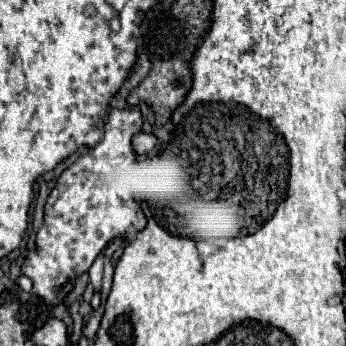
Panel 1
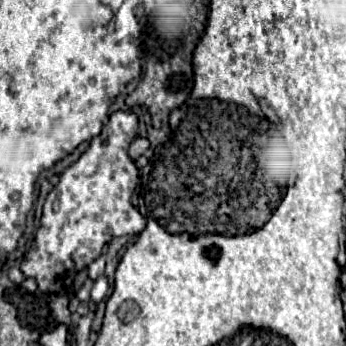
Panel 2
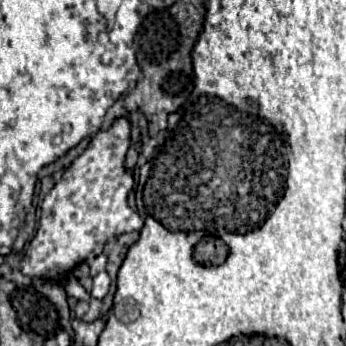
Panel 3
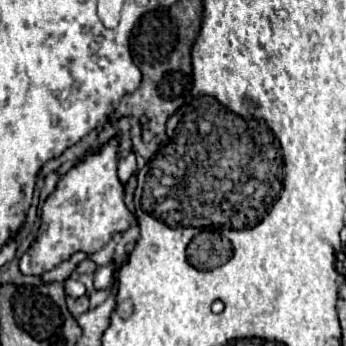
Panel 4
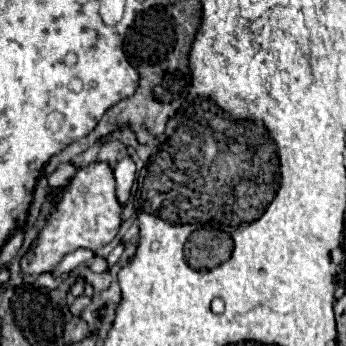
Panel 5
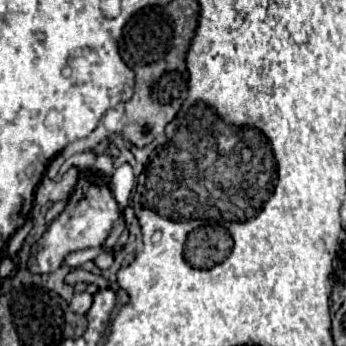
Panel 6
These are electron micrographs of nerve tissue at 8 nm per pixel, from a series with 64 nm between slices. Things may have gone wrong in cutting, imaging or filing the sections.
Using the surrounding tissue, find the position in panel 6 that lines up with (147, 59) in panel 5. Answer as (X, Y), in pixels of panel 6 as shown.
(147, 59)

